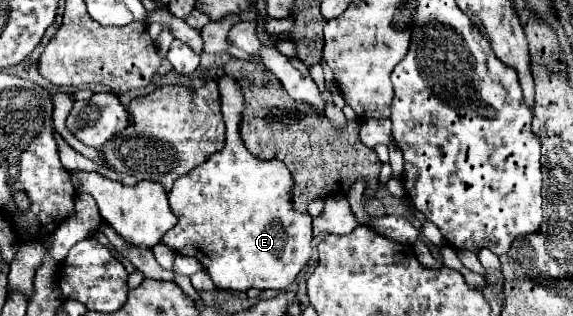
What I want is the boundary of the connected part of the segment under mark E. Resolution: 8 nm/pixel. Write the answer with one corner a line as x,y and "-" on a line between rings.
230,76
218,80
222,94
222,114
226,122
226,146
210,156
206,164
196,166
192,172
176,180
168,194
170,206
178,216
178,224
166,232
162,244
168,244
174,252
196,258
210,274
212,282
220,290
286,290
294,284
300,270
312,256
312,218
292,208
290,192
294,186
292,174
278,160
258,160
242,144
238,124
242,116
242,88

